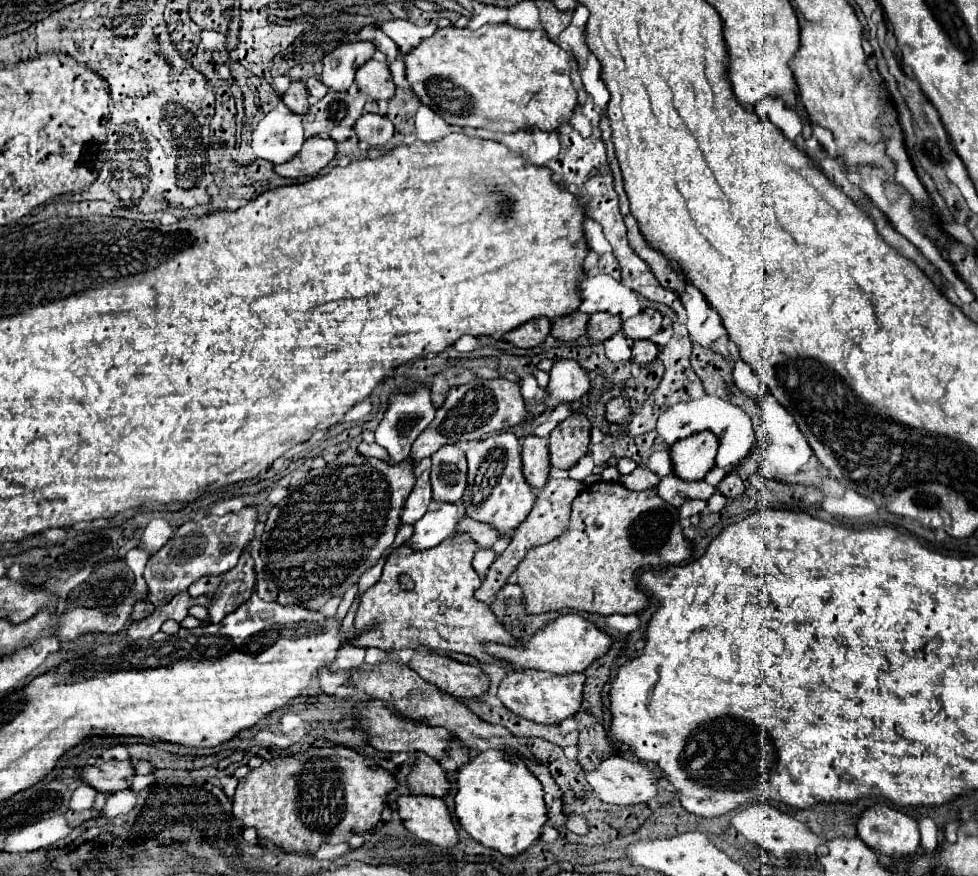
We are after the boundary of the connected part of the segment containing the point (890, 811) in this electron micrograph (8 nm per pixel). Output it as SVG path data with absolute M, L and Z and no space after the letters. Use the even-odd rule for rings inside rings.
M874 804L856 820L858 838L882 856L912 856L920 846L920 832L914 818L886 804Z

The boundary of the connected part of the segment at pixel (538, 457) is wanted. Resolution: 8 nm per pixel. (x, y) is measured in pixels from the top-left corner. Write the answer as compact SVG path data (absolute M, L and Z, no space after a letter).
M540 436L524 438L522 464L524 464L526 482L534 488L542 488L548 482L548 474L550 474L548 438L540 438Z

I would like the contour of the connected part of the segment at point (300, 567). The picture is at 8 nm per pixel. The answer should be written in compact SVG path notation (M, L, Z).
M346 448L342 454L338 454L336 460L328 462L326 468L316 468L316 470L310 470L306 478L302 478L298 484L294 484L288 492L288 496L284 500L280 500L268 514L268 520L266 520L266 528L264 528L264 536L262 536L262 548L260 548L260 556L264 560L264 570L262 570L262 578L264 582L268 584L268 592L272 594L272 598L284 606L304 606L306 610L320 610L330 598L334 596L344 596L344 592L352 586L358 584L360 576L364 572L368 572L384 554L386 548L390 548L394 544L394 538L396 538L396 532L398 532L398 526L400 526L400 516L402 516L402 508L404 508L404 502L406 498L410 496L412 488L414 488L414 482L416 482L416 476L414 476L414 464L412 460L404 460L400 464L390 464L390 462L384 462L384 460L378 460L378 458L366 458L362 456L356 448Z

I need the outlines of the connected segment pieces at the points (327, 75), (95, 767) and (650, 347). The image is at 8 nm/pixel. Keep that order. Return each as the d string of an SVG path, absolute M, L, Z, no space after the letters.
M366 40L338 46L330 54L326 54L326 58L322 60L324 70L322 70L320 80L336 92L348 90L354 82L356 70L362 64L366 64L374 56L374 52L376 52L376 46Z
M98 758L96 764L86 764L80 768L80 778L84 784L92 786L98 792L112 794L124 788L130 788L134 776L134 768L130 762L118 760L102 760Z
M636 340L632 342L632 362L634 364L648 364L652 360L656 360L658 356L658 346L650 340Z

